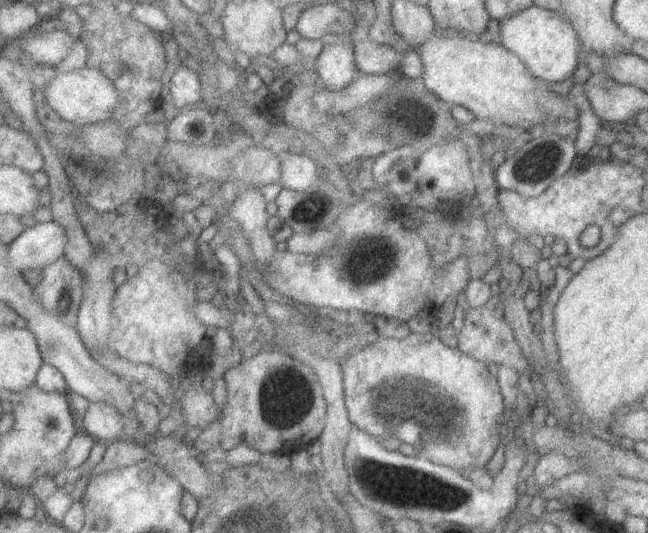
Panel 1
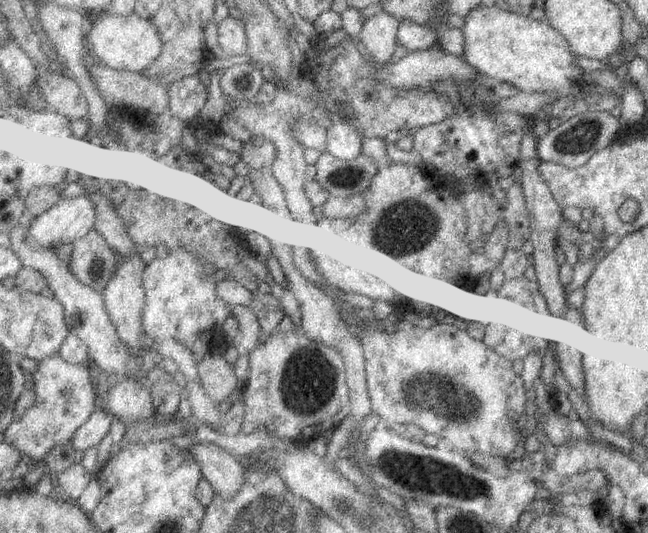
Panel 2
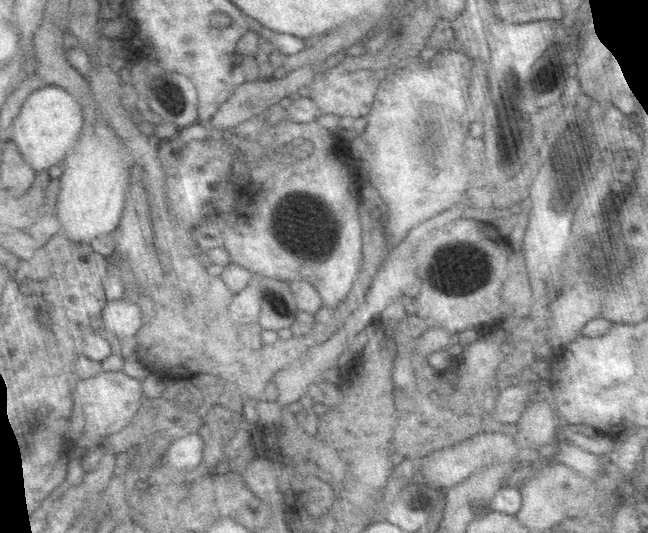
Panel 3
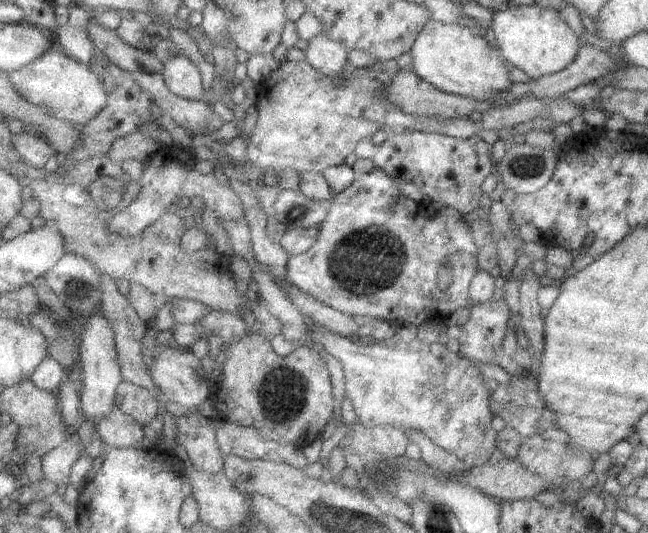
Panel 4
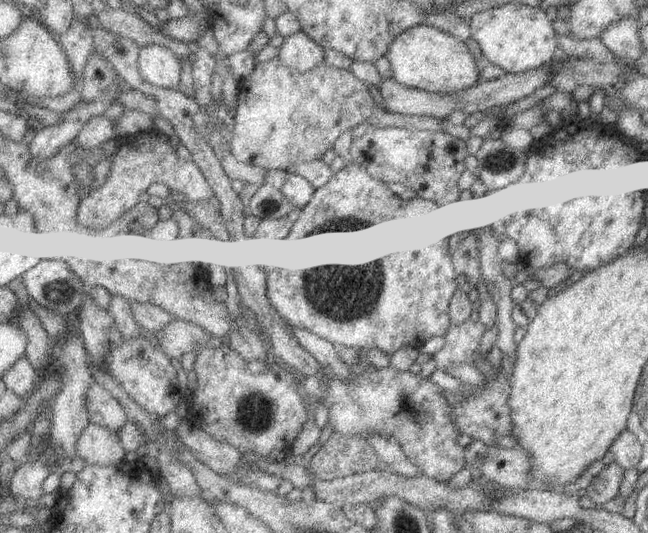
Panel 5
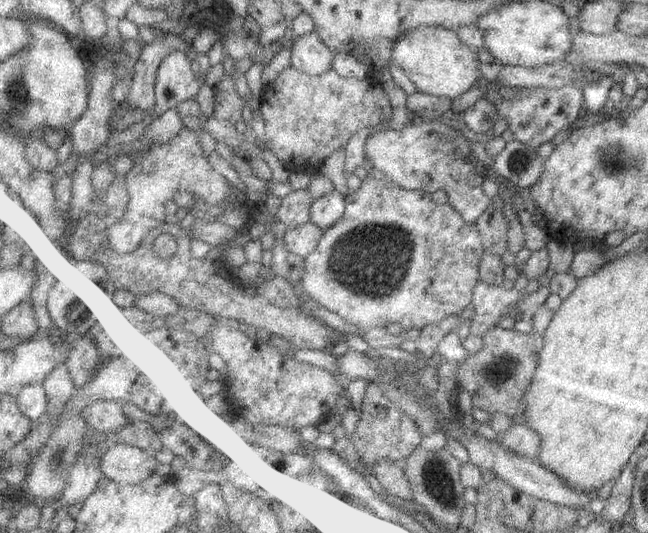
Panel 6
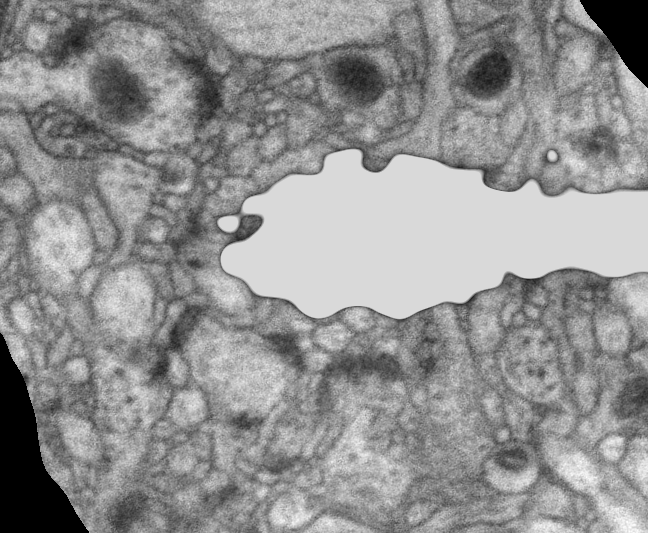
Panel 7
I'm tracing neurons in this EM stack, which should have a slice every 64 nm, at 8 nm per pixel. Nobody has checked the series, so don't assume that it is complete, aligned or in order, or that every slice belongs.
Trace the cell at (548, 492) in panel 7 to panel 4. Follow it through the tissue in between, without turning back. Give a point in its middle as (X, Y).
(25, 301)

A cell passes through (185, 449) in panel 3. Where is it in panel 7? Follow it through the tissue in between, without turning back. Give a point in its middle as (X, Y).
(294, 509)

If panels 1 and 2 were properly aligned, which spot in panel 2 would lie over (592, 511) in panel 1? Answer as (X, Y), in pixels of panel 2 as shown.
(610, 507)

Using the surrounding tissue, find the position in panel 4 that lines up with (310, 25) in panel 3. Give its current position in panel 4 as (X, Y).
(560, 321)

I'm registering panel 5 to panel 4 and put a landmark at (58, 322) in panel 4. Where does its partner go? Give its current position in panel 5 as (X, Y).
(32, 321)

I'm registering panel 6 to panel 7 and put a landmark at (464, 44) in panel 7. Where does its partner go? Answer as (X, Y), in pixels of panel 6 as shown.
(473, 473)

